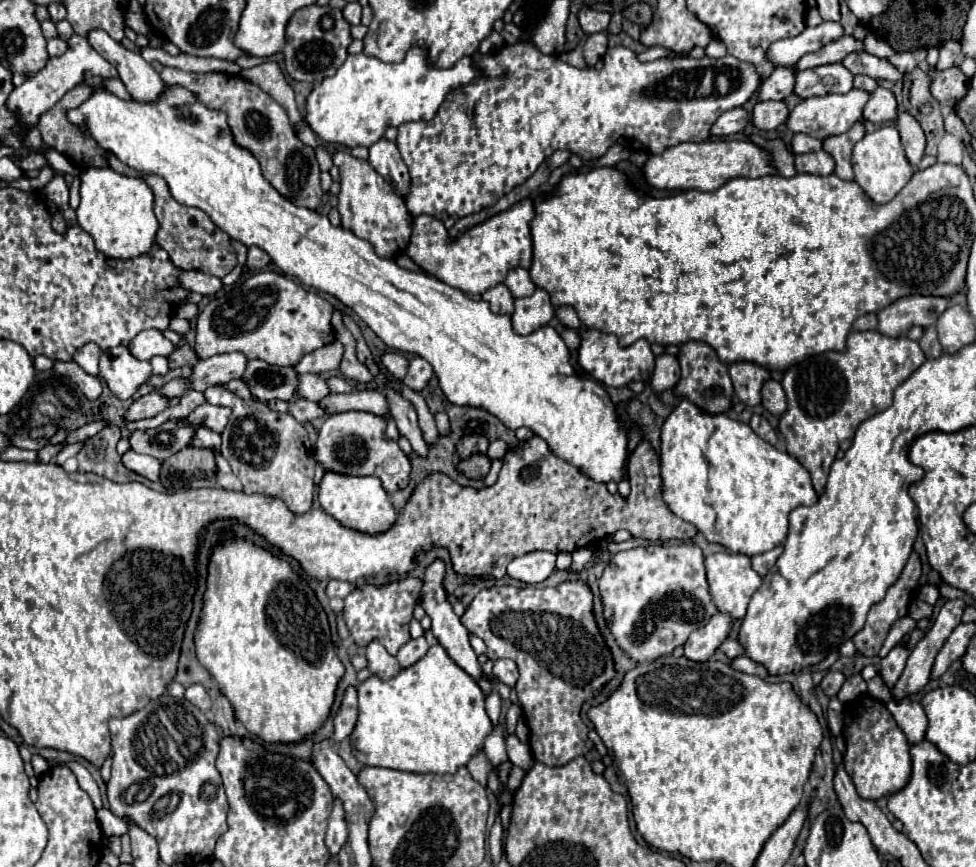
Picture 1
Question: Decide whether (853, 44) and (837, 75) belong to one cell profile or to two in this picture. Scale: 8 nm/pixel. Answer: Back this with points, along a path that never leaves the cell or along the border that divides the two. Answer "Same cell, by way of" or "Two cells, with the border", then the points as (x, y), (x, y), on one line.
Two cells, with the border (797, 71), (809, 70), (810, 68), (817, 68), (818, 66), (823, 66), (824, 64), (842, 63)

